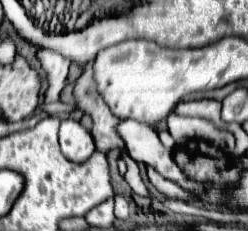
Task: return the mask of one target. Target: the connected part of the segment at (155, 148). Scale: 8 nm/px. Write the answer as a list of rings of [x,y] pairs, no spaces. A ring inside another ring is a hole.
[[[122,120],[116,130],[118,130],[120,138],[124,140],[128,154],[136,162],[146,162],[146,164],[154,166],[162,176],[166,176],[168,180],[174,180],[182,188],[194,190],[198,194],[202,192],[200,184],[186,180],[186,176],[180,172],[176,162],[172,160],[172,150],[162,146],[154,128],[150,128],[148,124],[136,122],[136,120]]]

